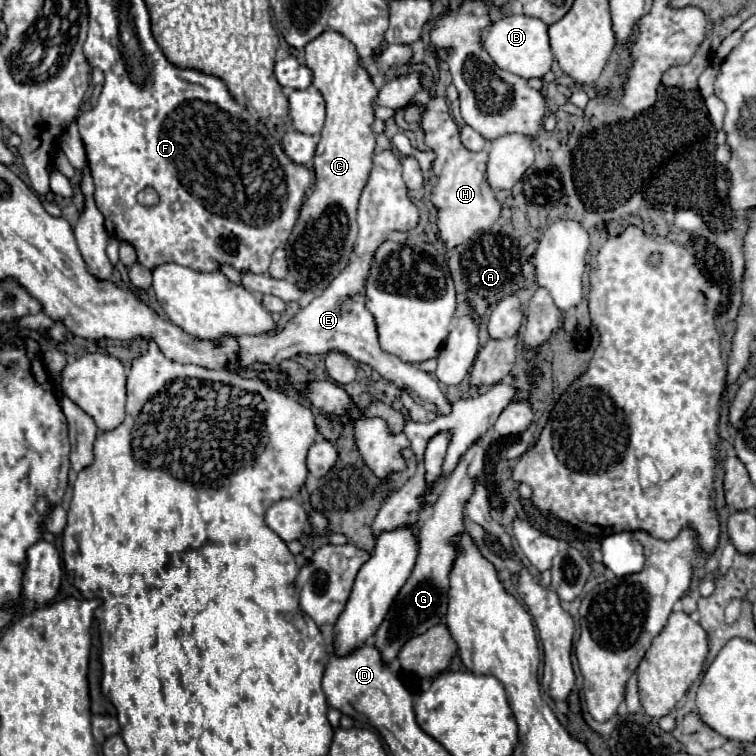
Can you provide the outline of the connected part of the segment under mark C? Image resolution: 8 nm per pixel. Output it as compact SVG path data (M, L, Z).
M324 31L314 41L310 41L306 45L304 63L314 73L312 85L322 93L326 101L326 123L324 123L322 137L314 153L316 187L300 211L300 217L294 225L286 251L288 251L288 263L290 263L290 277L294 277L294 283L304 291L308 289L320 291L348 265L352 245L358 233L356 207L358 207L360 191L364 189L364 183L368 181L368 171L372 169L372 153L374 153L372 121L374 121L374 101L378 97L378 87L372 83L370 75L364 71L360 57L356 53L356 47L338 31Z

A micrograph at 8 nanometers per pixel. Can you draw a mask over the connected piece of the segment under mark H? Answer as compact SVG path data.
M434 97L426 105L406 105L404 119L408 123L418 123L424 133L424 145L434 151L436 159L432 163L432 173L436 177L436 185L432 189L432 203L438 209L438 229L440 237L448 247L456 247L468 239L476 231L484 231L492 227L492 223L500 217L502 203L496 199L496 191L488 185L486 179L486 151L468 151L460 141L460 129L450 115L448 103L444 97Z

